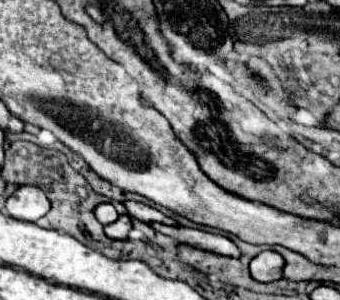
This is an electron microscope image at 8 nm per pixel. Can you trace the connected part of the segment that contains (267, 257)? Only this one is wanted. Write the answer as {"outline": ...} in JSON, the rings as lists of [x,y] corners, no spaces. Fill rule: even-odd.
{"outline":[[[263,251],[251,259],[251,277],[261,283],[269,283],[283,277],[283,257],[275,251]]]}

